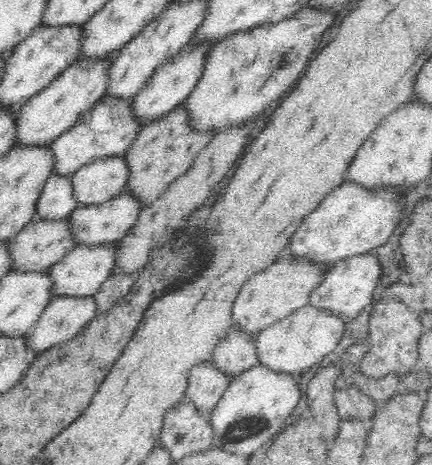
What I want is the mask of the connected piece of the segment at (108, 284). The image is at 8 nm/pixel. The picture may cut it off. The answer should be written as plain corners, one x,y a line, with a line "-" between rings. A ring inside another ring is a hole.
120,273
120,275
111,275
104,280
98,291
93,295
95,301
95,313
102,315
108,309
114,307
119,301
129,294
132,284
136,282
136,275

